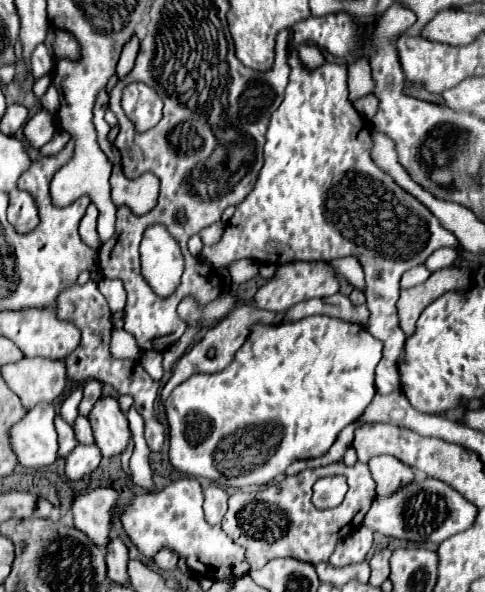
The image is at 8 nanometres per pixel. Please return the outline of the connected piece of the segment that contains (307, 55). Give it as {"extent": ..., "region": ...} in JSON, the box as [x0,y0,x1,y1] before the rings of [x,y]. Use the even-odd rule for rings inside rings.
{"extent":[298,45,324,69],"region":[[[300,45],[300,47],[298,47],[298,55],[300,55],[302,63],[304,63],[306,67],[310,67],[310,69],[314,69],[314,67],[318,67],[318,65],[324,63],[322,51],[320,51],[318,47],[314,47],[314,45]]]}

